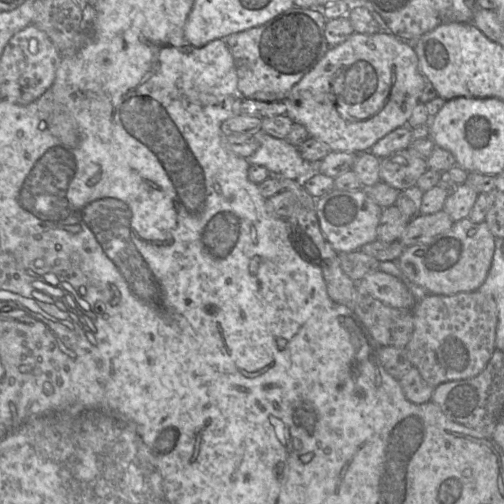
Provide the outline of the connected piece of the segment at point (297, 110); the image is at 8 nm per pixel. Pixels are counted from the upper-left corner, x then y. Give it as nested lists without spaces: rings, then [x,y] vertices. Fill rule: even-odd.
[[[353,33],[343,43],[329,47],[320,61],[293,86],[286,98],[286,115],[303,125],[310,134],[326,143],[332,151],[366,152],[393,130],[407,126],[428,82],[420,71],[414,41],[399,39],[391,33]]]

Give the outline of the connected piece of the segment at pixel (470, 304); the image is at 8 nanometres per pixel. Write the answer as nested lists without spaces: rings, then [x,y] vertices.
[[[479,291],[424,295],[411,309],[414,330],[404,347],[408,358],[431,387],[480,374],[495,350],[497,305]]]

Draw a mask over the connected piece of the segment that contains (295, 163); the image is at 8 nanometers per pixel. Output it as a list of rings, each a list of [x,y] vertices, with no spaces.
[[[263,131],[253,134],[259,141],[258,149],[246,158],[251,165],[267,168],[272,177],[285,177],[304,180],[310,174],[317,173],[318,163],[303,159],[297,147],[285,139],[275,138]]]

